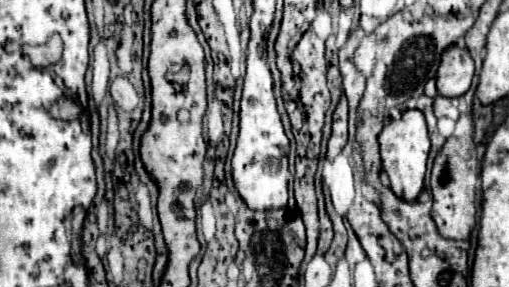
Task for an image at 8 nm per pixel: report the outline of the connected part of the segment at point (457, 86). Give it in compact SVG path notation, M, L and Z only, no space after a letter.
M453 45L441 53L441 63L437 69L437 91L445 97L463 95L473 79L475 67L469 51L465 47Z

